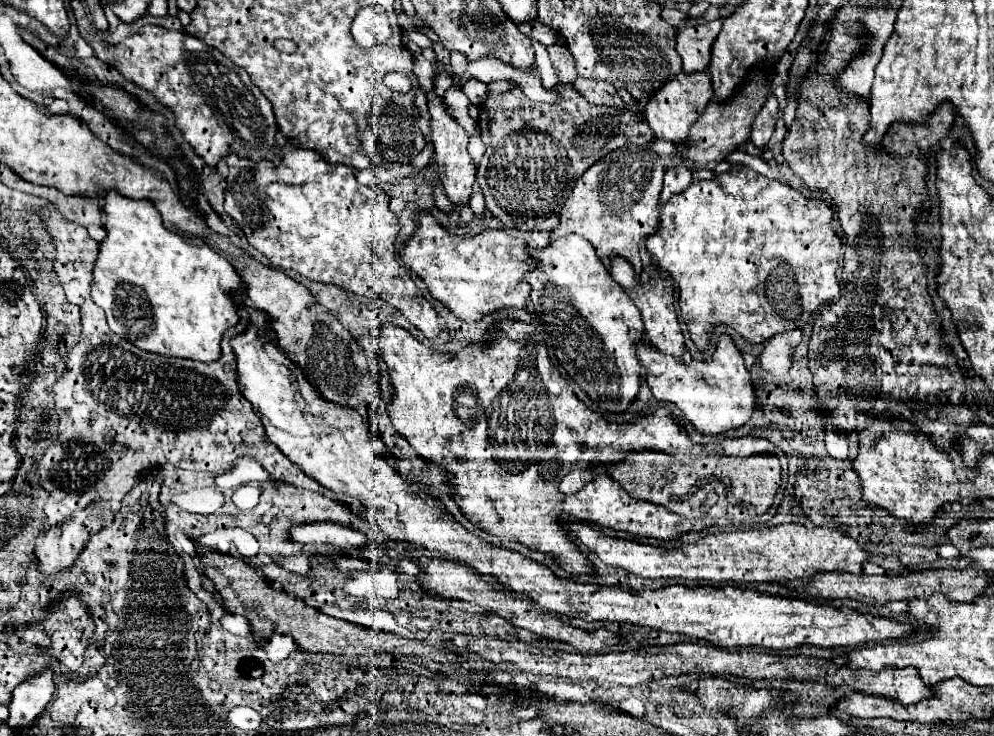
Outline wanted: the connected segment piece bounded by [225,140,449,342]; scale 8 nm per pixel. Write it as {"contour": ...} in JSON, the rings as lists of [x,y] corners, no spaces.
{"contour":[[[289,140],[275,144],[273,154],[279,156],[279,162],[259,160],[255,164],[249,158],[239,158],[235,154],[225,158],[229,166],[229,176],[225,180],[225,212],[241,226],[249,244],[265,254],[273,266],[291,268],[309,280],[337,284],[367,298],[383,298],[393,308],[401,310],[427,338],[435,342],[447,342],[447,328],[439,324],[435,308],[419,294],[411,272],[401,266],[401,260],[395,254],[399,220],[397,214],[389,210],[389,196],[379,188],[359,184],[351,166],[329,164],[323,154],[295,146]]]}

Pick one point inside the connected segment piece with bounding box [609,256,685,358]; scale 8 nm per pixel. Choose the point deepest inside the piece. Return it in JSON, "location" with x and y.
{"location":[655,299]}

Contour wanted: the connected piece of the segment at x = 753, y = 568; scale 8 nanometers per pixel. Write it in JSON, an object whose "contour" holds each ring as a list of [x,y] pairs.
{"contour":[[[565,522],[563,524],[567,530],[571,530],[579,542],[583,542],[585,548],[589,548],[601,562],[623,568],[635,576],[641,578],[687,578],[687,580],[711,580],[711,582],[775,582],[775,580],[805,580],[813,572],[851,572],[851,574],[861,574],[861,562],[869,558],[867,550],[863,550],[853,538],[845,536],[843,532],[827,526],[805,526],[805,524],[777,524],[777,526],[767,526],[759,530],[745,530],[745,532],[721,532],[721,534],[711,534],[705,536],[693,544],[685,544],[679,548],[659,548],[651,544],[641,544],[633,542],[627,538],[613,538],[605,536],[599,530],[593,530],[589,524],[583,522]]]}

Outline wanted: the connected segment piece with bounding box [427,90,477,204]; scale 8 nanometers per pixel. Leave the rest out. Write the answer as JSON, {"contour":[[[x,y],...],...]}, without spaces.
{"contour":[[[433,90],[427,92],[427,100],[429,100],[429,112],[431,112],[431,134],[433,134],[433,144],[435,144],[435,158],[439,164],[439,180],[445,188],[447,198],[453,204],[465,204],[473,192],[473,182],[475,182],[475,172],[477,166],[473,164],[469,152],[467,152],[467,144],[469,144],[469,134],[461,128],[461,124],[449,114],[449,108],[443,100],[443,96],[437,96]]]}

